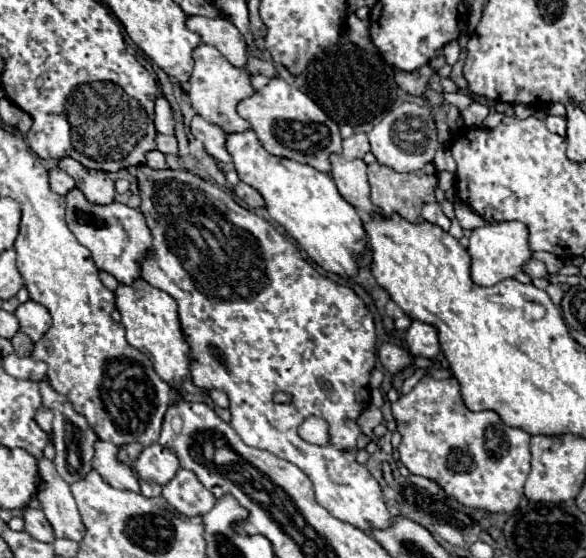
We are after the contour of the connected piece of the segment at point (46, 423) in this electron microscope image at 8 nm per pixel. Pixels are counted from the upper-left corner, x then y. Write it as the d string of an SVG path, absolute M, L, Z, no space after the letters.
M40 408L35 416L36 422L40 428L49 436L52 433L53 413L46 408Z

